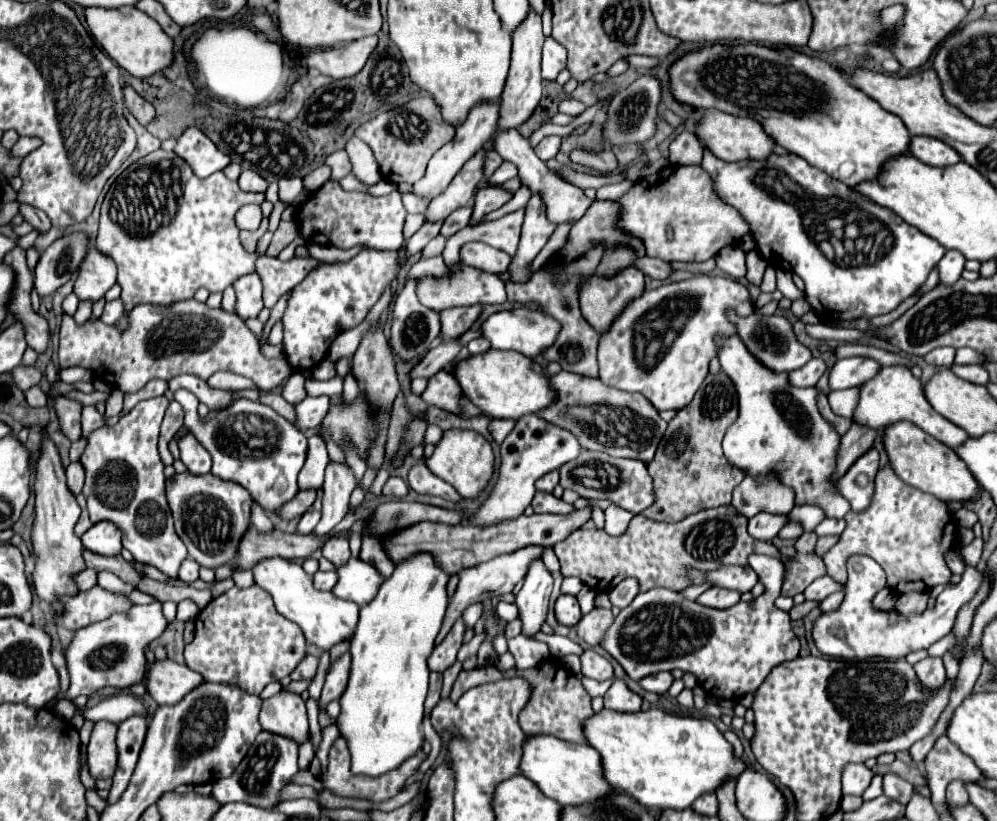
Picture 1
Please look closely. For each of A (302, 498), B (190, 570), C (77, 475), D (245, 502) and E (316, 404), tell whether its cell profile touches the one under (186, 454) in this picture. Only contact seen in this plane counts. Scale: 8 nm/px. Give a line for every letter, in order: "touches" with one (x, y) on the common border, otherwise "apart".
A: apart
B: apart
C: apart
D: touches (198, 474)
E: apart

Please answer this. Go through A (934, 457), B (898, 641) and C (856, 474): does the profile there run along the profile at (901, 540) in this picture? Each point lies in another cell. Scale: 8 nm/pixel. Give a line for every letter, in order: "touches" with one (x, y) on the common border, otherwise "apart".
A: touches (913, 486)
B: touches (869, 557)
C: touches (872, 497)

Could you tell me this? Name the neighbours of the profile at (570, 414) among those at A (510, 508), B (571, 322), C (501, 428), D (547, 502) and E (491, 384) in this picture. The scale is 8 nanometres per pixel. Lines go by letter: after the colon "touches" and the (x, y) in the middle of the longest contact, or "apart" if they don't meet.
A: touches (562, 428)
B: touches (579, 374)
C: apart
D: apart
E: touches (554, 392)

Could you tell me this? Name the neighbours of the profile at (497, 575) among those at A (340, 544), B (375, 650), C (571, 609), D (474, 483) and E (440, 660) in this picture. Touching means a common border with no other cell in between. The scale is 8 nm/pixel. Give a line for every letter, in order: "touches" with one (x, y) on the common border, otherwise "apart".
A: apart
B: touches (442, 621)
C: apart
D: apart
E: touches (449, 630)

